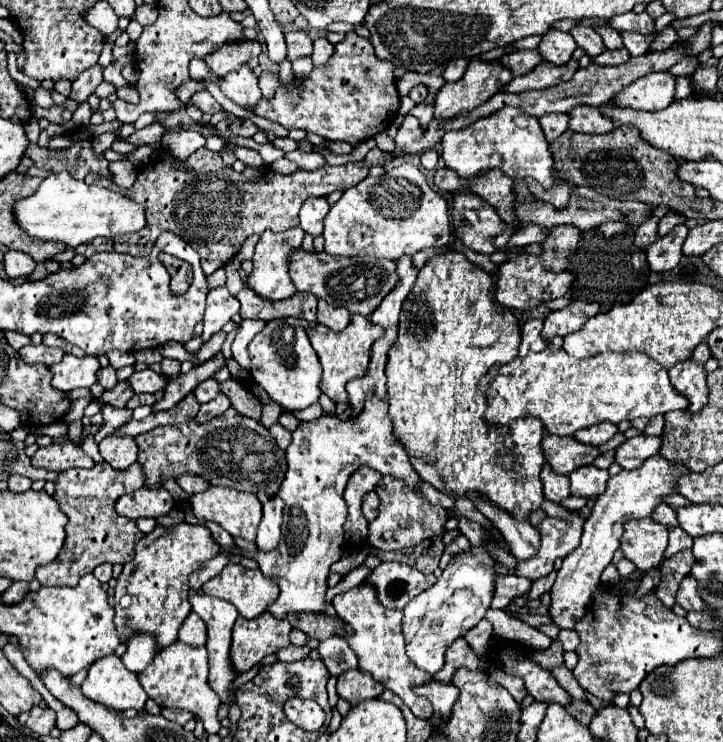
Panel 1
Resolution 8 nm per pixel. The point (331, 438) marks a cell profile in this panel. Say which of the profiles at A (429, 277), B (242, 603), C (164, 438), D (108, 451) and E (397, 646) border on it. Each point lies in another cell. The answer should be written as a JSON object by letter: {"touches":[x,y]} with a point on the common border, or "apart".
{"A":{"touches":[392,430]},"B":{"touches":[274,583]},"C":{"touches":[285,471]},"D":"apart","E":{"touches":[335,609]}}

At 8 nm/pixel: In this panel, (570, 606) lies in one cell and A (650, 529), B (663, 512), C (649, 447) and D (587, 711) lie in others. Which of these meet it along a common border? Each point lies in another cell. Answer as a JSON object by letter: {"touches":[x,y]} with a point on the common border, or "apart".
{"A":{"touches":[624,525]},"B":{"touches":[655,508]},"C":{"touches":[641,463]},"D":"apart"}

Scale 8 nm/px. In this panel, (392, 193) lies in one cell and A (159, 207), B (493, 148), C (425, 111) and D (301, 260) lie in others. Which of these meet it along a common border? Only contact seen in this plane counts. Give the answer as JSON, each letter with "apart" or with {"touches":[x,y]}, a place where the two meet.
{"A":{"touches":[355,183]},"B":"apart","C":"apart","D":{"touches":[359,254]}}

